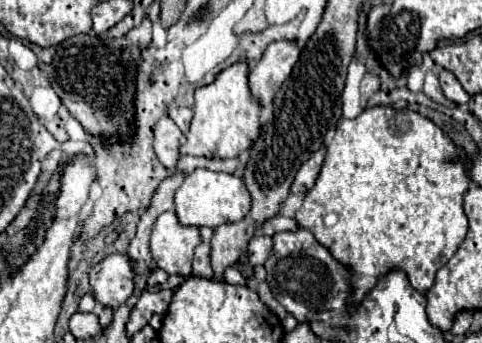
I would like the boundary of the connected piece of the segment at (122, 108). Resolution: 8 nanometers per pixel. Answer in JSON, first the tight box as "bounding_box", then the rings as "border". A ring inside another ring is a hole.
{"bounding_box":[29,17,151,149],"border":[[[145,17],[139,27],[131,29],[127,35],[123,35],[119,39],[103,37],[103,35],[101,35],[101,39],[97,35],[77,35],[55,47],[39,47],[33,43],[29,47],[35,47],[35,55],[39,57],[39,69],[49,75],[51,87],[55,89],[55,93],[59,95],[63,105],[69,109],[69,113],[83,125],[83,129],[87,133],[91,133],[93,137],[101,137],[105,141],[103,147],[109,149],[111,139],[127,141],[133,137],[133,131],[135,131],[135,123],[133,123],[135,121],[135,79],[137,79],[139,65],[143,61],[141,53],[149,43],[151,43],[151,21]]]}

